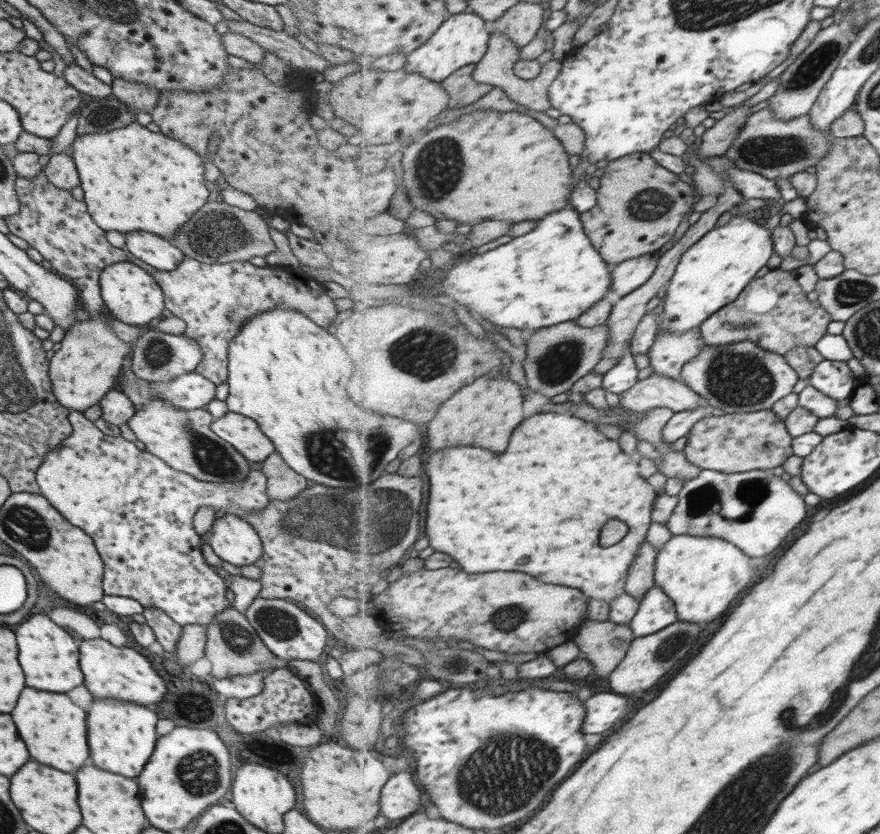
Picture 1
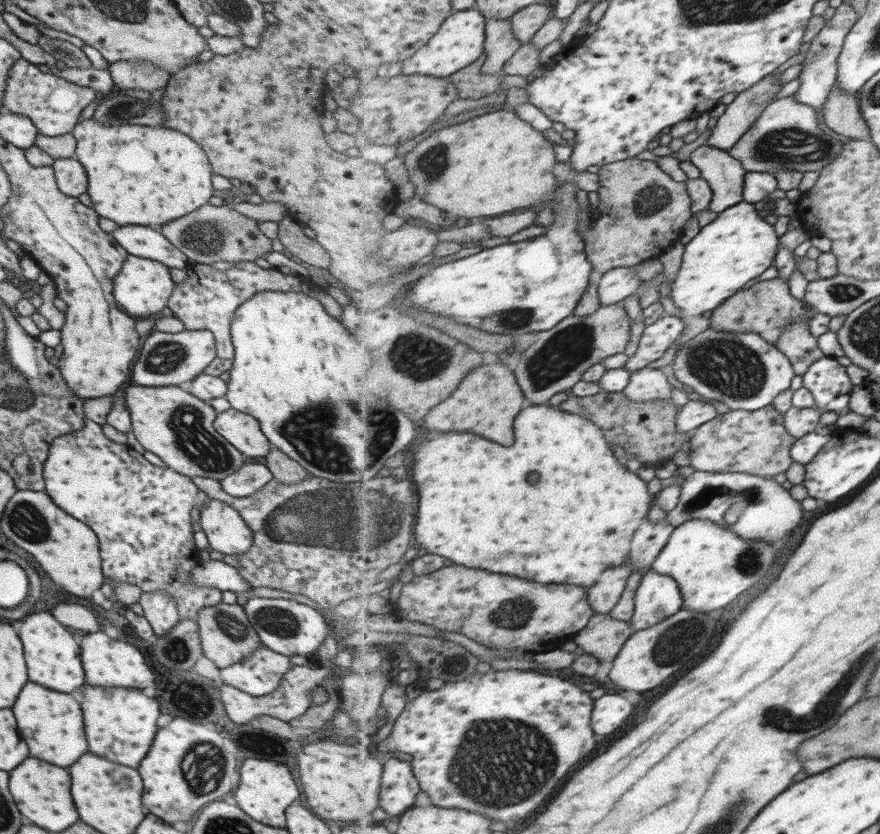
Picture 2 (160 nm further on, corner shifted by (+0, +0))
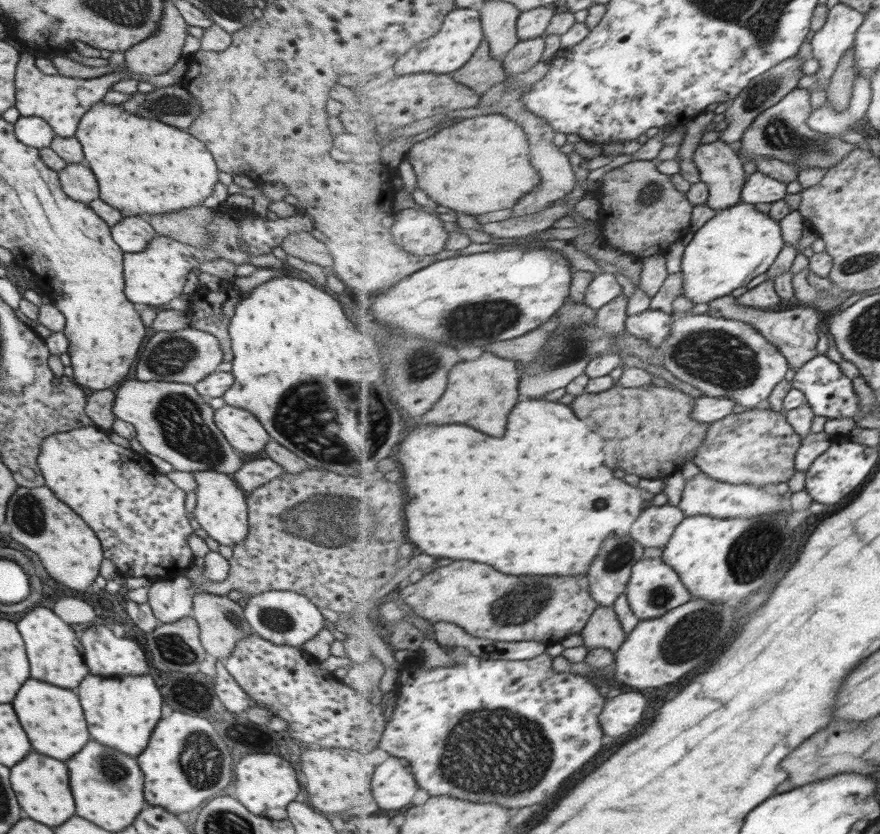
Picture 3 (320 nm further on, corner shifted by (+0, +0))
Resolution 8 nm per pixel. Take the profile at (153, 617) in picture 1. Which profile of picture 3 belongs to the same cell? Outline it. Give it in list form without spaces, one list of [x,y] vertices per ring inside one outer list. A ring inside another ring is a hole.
[[[185,576],[154,581],[148,588],[146,603],[150,606],[155,618],[162,623],[175,622],[178,618],[187,617],[187,614],[192,611],[192,596],[195,592],[190,580]]]

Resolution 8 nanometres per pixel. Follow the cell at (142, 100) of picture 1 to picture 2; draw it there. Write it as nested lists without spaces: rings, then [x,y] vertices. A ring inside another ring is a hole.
[[[115,62],[109,64],[108,70],[115,86],[120,89],[139,89],[148,93],[165,87],[170,77],[151,62]]]

